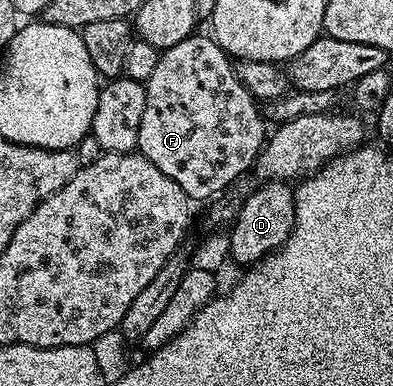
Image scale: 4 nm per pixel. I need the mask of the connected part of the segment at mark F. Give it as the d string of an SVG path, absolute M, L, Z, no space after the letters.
M194 32L187 40L179 40L179 44L161 51L155 72L151 72L144 84L147 105L143 108L143 121L139 123L137 150L163 176L171 176L191 200L212 200L230 189L240 174L250 173L267 137L265 122L261 119L262 107L239 80L234 63L216 38L204 38L201 32Z

